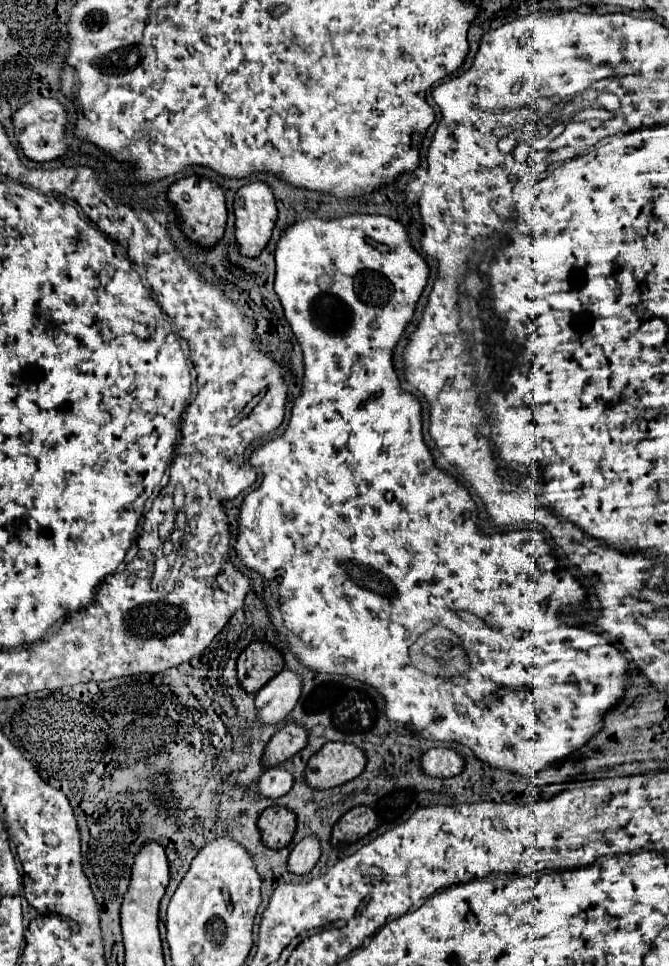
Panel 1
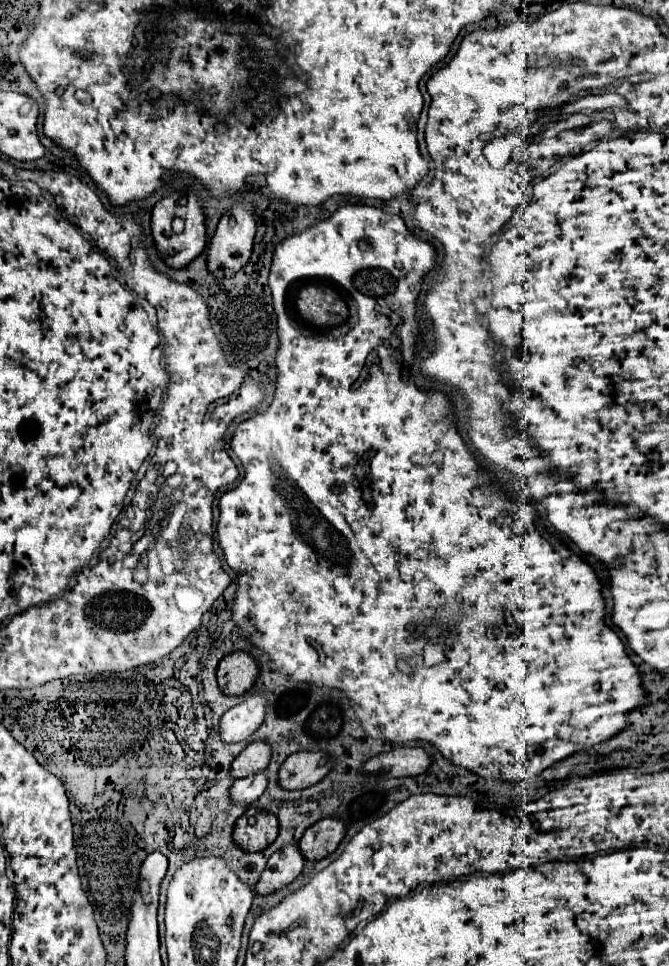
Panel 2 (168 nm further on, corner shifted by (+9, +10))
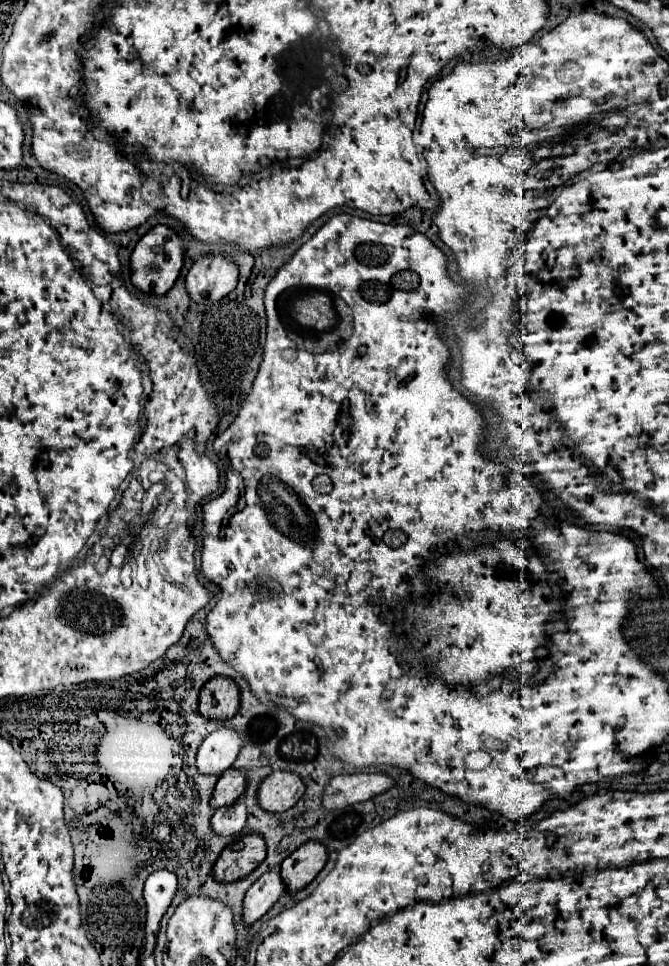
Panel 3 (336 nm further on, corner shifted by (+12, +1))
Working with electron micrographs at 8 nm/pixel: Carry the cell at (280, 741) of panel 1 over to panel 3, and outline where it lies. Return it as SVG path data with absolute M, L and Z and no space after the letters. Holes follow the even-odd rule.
M227 769L213 791L213 805L215 807L223 807L229 803L235 803L247 789L247 775L241 769Z

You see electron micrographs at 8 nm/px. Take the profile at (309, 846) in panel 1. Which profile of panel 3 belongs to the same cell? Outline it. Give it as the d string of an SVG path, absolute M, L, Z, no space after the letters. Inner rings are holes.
M267 871L261 875L247 891L243 901L243 921L247 925L255 923L259 917L263 917L287 891L285 881L279 871Z

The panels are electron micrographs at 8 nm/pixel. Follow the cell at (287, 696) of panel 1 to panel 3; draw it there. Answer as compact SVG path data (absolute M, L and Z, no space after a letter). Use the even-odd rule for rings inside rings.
M219 727L213 731L197 751L197 769L201 773L221 775L227 771L241 751L243 737L233 727Z

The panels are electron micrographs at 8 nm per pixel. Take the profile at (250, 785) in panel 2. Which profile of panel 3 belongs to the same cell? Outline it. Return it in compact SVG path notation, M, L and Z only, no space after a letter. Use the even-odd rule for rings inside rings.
M243 797L229 807L219 807L211 817L211 827L219 835L239 835L247 823L247 807Z

